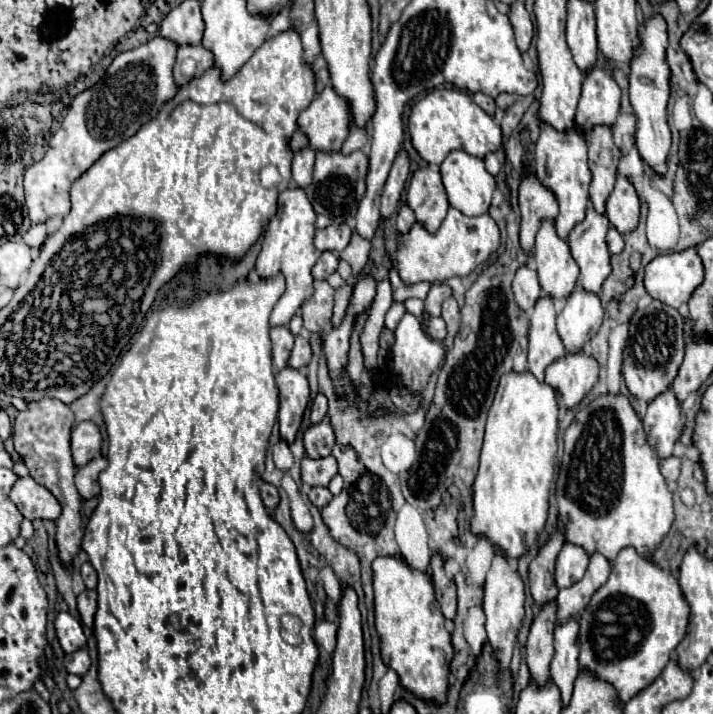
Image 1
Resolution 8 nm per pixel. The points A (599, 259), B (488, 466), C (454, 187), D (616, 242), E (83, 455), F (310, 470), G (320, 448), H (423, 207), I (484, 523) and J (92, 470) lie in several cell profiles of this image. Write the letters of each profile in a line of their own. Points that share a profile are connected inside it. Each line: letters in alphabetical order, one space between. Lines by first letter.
A
B I
C
D
E
F
G
H
J

